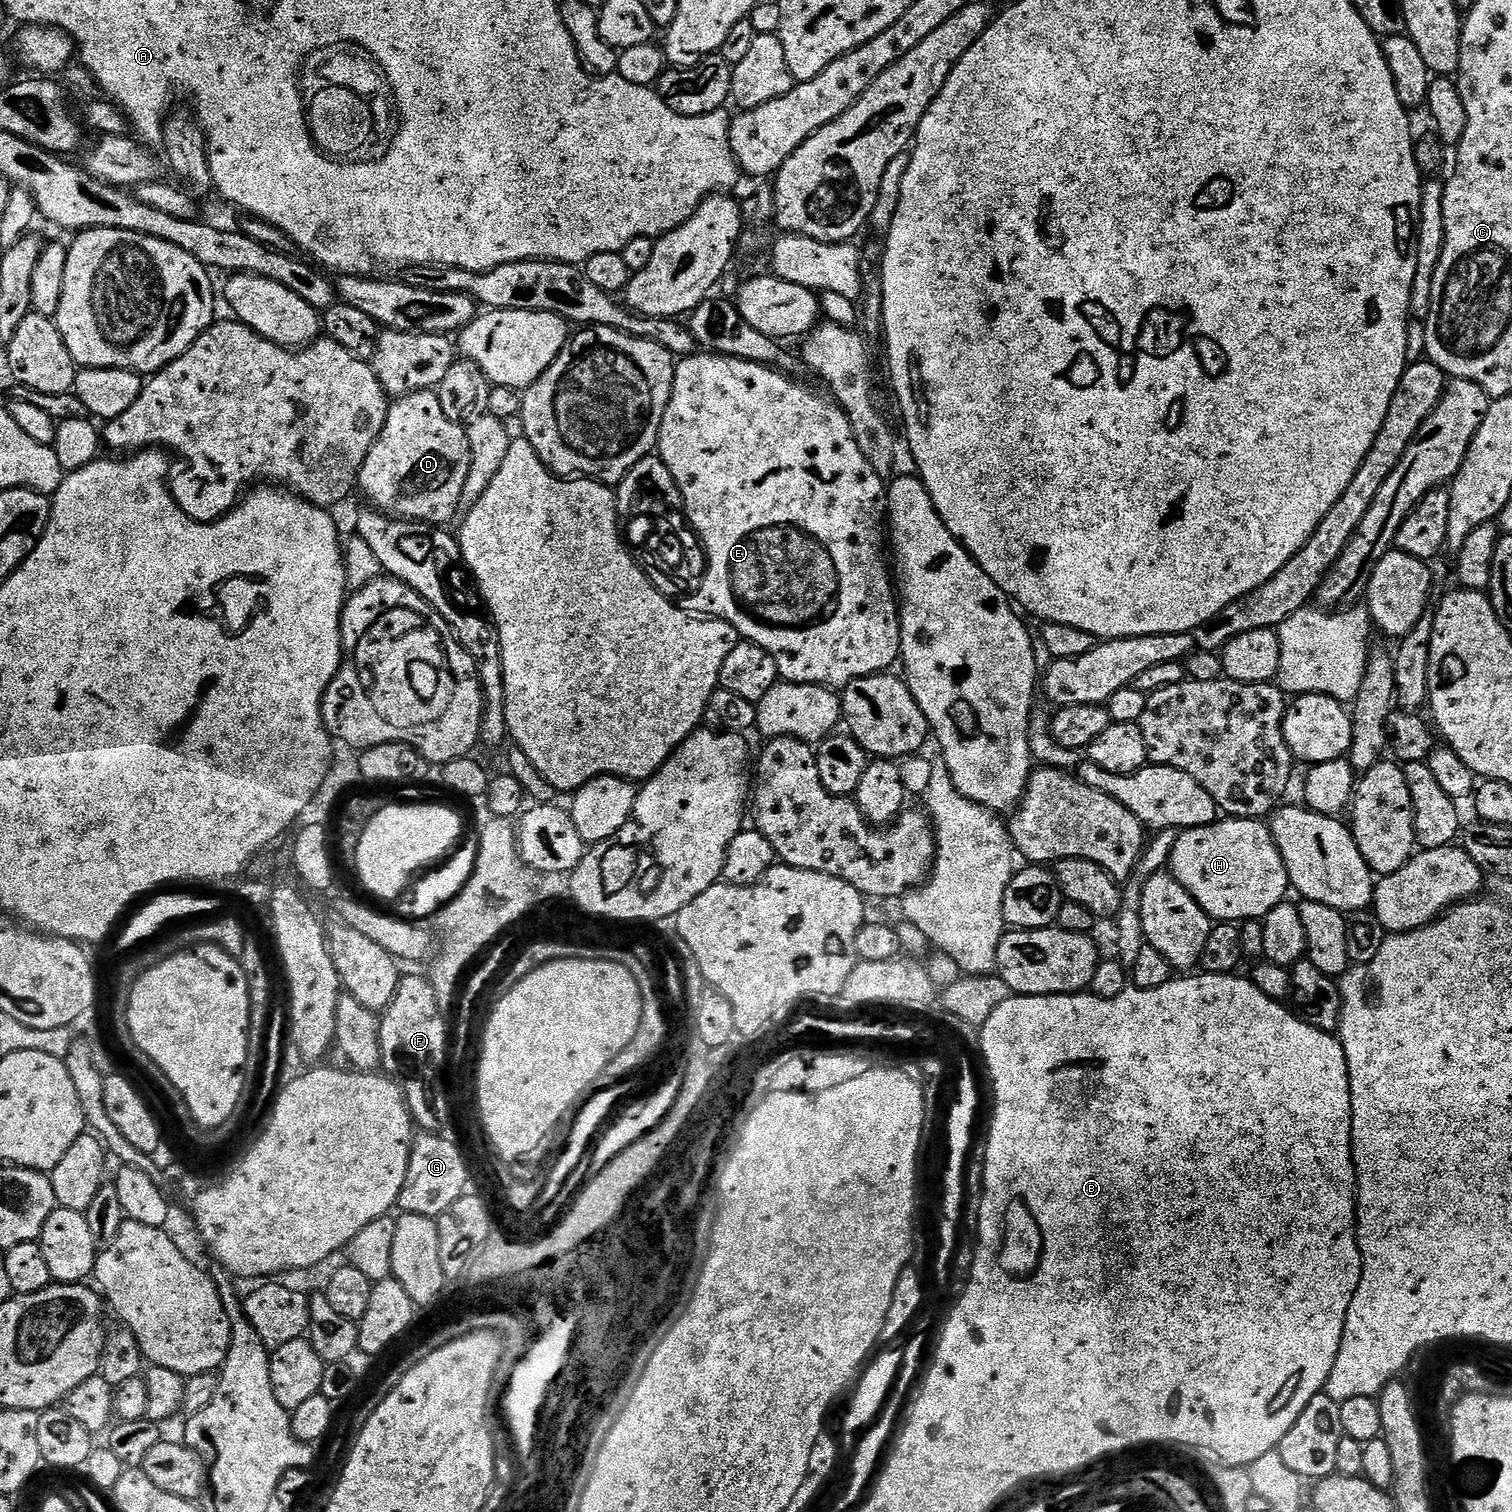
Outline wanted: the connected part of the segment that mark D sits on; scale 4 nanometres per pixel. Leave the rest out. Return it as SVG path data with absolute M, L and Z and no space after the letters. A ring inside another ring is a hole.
M435 391L415 392L409 396L399 397L395 402L388 405L388 417L382 426L382 434L378 434L378 438L374 442L374 446L366 454L366 462L362 466L358 477L359 491L364 491L364 496L369 500L371 507L377 512L384 513L385 516L391 516L401 522L415 522L418 524L435 524L437 526L447 525L447 520L451 518L455 512L461 511L460 499L462 498L462 490L466 490L466 478L470 474L470 438L468 437L468 429L463 423L451 421L442 410L442 403Z

